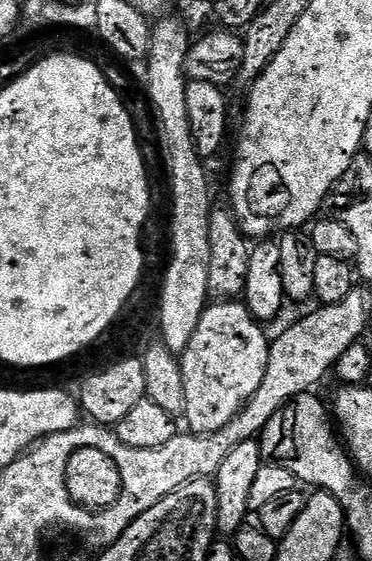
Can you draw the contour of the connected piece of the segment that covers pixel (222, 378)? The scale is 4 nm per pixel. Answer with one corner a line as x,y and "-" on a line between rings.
217,300
206,305
199,326
191,336
184,354
180,355
183,372
183,396
185,397
184,421
189,421
188,429
195,434
214,434
223,424
227,424
255,396
263,376
267,372
270,339
265,339
262,323
258,322
241,300

